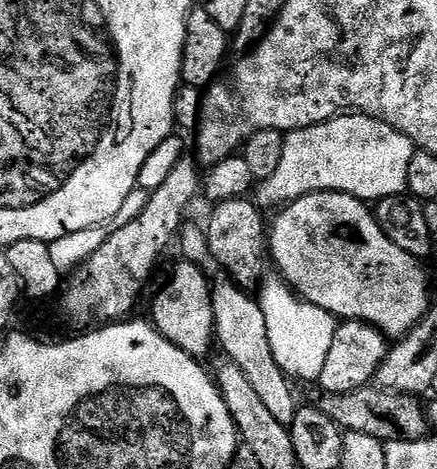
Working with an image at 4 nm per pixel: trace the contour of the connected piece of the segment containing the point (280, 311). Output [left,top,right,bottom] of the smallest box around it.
[258,282,337,381]

